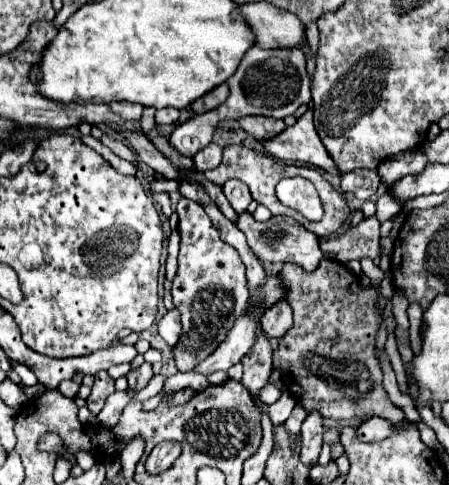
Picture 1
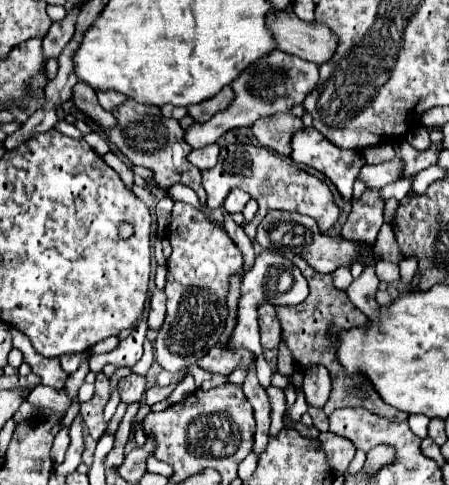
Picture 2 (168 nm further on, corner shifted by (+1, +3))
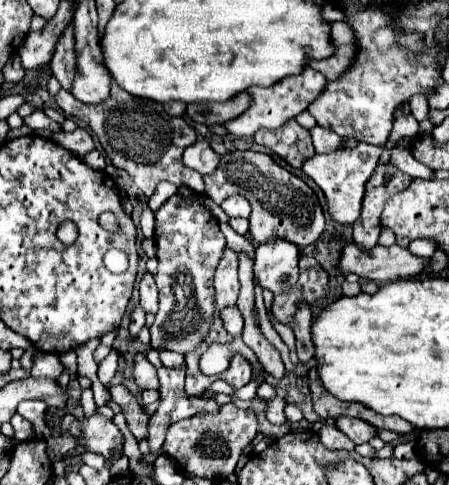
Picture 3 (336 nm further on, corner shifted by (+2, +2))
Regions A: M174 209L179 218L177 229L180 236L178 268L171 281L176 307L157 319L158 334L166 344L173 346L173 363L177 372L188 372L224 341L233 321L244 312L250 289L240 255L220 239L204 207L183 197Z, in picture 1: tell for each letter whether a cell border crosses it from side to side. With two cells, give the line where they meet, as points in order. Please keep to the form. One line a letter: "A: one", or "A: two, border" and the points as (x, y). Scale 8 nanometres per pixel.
A: two, border (175, 307), (179, 314), (180, 335), (172, 345)

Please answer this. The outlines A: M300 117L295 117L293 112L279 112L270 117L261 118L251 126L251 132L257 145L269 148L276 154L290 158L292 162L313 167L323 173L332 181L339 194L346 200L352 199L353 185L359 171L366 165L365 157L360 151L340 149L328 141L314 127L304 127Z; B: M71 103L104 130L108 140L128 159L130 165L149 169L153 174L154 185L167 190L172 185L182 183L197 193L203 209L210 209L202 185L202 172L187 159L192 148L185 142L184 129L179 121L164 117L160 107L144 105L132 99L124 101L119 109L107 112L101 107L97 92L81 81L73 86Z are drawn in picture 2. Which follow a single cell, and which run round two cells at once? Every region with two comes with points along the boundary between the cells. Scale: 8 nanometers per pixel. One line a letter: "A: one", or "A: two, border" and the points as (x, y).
A: two, border (303, 126), (290, 138), (290, 153), (288, 157)
B: two, border (112, 111), (117, 123), (113, 128), (103, 129)

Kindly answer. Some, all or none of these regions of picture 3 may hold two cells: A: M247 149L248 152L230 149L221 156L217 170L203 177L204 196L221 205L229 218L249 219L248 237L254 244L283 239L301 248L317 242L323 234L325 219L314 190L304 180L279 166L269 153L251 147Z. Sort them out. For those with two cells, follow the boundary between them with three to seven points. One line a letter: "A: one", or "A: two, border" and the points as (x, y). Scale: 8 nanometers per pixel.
A: two, border (220, 204), (230, 195), (241, 195), (249, 203), (249, 218)

